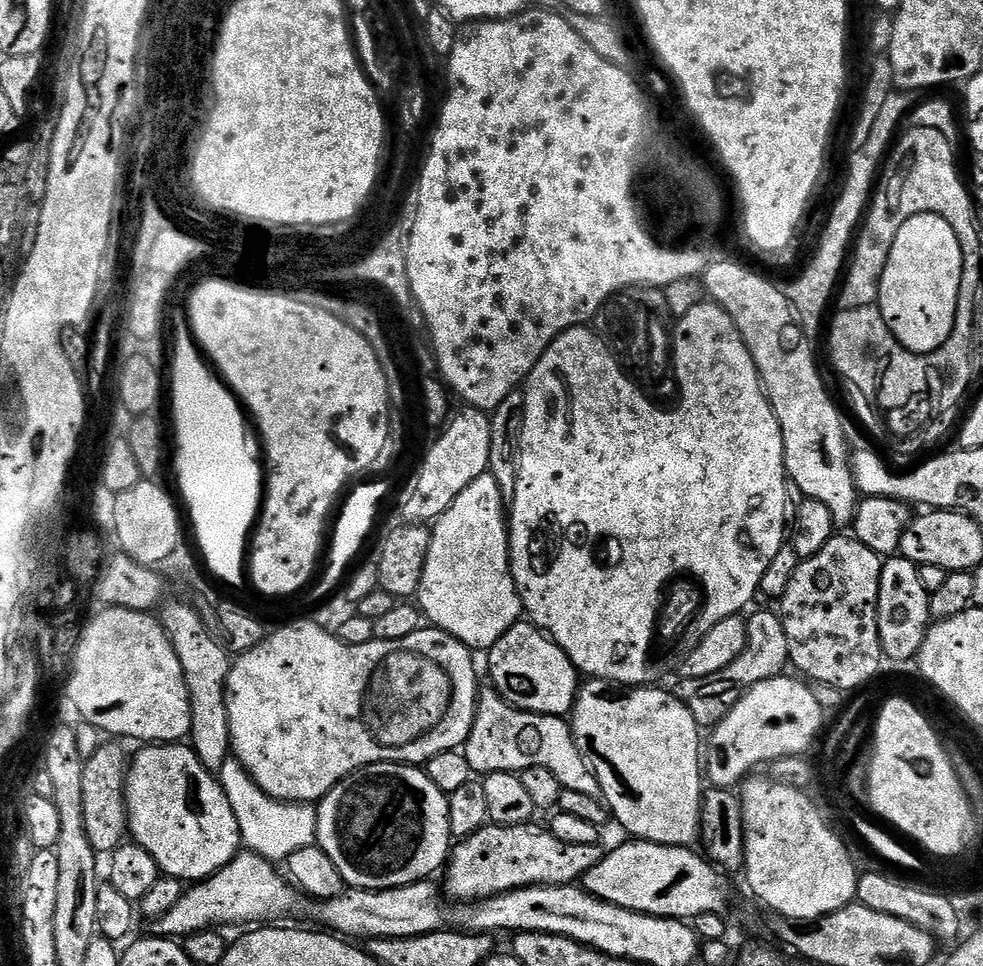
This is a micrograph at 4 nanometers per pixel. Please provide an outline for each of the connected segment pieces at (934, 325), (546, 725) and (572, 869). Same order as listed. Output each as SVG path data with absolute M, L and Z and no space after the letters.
M918 214L917 216L909 216L906 222L902 222L902 230L898 230L898 234L894 238L894 246L890 250L890 258L886 262L886 270L882 270L882 282L880 283L880 299L878 307L882 318L886 318L886 326L890 326L890 330L894 334L894 338L898 338L898 342L906 350L917 352L918 355L927 352L937 352L940 347L947 342L952 333L952 327L956 321L956 307L958 306L959 283L964 277L964 255L962 254L962 246L958 242L958 234L954 234L954 230L950 226L950 222L946 222L946 218L942 218L938 214Z
M488 686L481 691L480 701L476 703L476 717L474 726L470 730L468 740L462 749L466 762L470 762L473 773L487 774L490 772L524 772L527 768L542 766L550 770L558 778L561 789L600 796L600 783L598 778L589 769L588 763L582 758L576 740L567 719L559 716L539 716L537 712L524 712L520 708L510 706L497 694L495 688Z
M533 822L503 828L489 823L472 836L459 841L451 851L443 873L443 895L452 902L475 904L519 888L550 884L575 885L583 881L586 873L594 870L598 862L602 862L605 849L600 844L574 846L554 838L552 831L547 827L539 828L538 824Z

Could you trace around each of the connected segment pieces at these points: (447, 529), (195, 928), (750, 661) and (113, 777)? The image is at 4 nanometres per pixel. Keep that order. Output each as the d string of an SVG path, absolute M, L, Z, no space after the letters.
M491 474L474 478L430 528L432 541L422 570L418 607L431 627L441 628L473 650L493 648L524 612L512 577L508 529L506 501Z
M242 850L222 870L218 870L206 880L193 883L184 893L184 897L160 920L151 925L150 932L153 936L165 938L187 938L196 932L215 929L216 924L248 924L244 926L268 926L273 922L280 922L283 916L292 916L295 912L305 912L312 920L317 920L317 925L331 930L344 938L364 936L368 940L374 938L414 938L425 936L431 932L441 931L445 927L444 919L448 912L444 909L445 897L441 889L432 885L428 880L419 880L417 884L407 884L401 888L387 888L381 892L365 892L363 890L348 890L340 897L322 900L319 903L309 902L285 877L280 877L280 872L275 863L259 856L257 852Z
M756 612L747 617L748 642L746 650L730 664L726 670L718 670L718 674L710 674L706 678L679 681L674 694L694 714L696 723L701 729L711 730L722 720L727 712L740 701L758 682L766 682L770 678L781 675L789 667L788 639L779 615L772 612Z
M108 742L97 750L93 756L89 755L84 761L84 781L82 794L84 795L84 813L86 814L86 834L98 854L111 854L125 843L128 831L128 809L124 802L124 785L122 769L126 764L124 752L119 743Z

